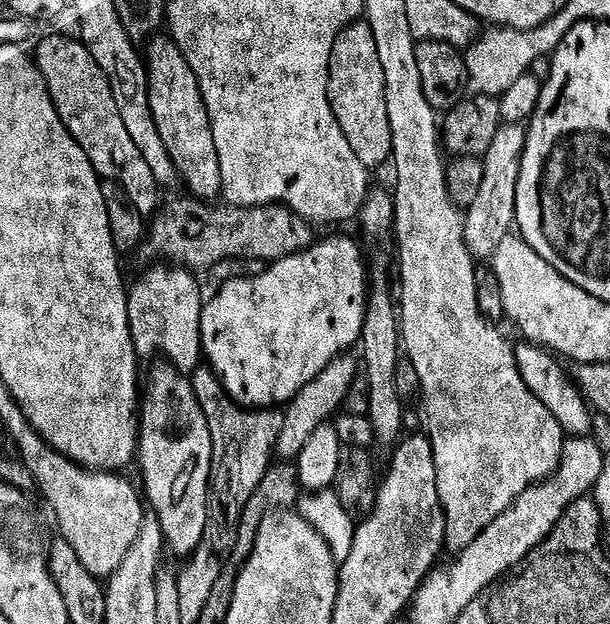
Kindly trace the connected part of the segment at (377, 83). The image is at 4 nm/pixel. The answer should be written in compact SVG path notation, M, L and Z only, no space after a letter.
M355 21L342 30L336 37L336 45L330 58L330 76L328 77L328 101L332 105L332 113L336 113L336 121L340 129L344 129L344 137L348 137L348 145L352 145L352 153L360 157L360 161L368 169L382 167L391 162L392 125L388 125L388 101L384 85L384 69L380 66L380 56L376 50L376 36L365 21Z

